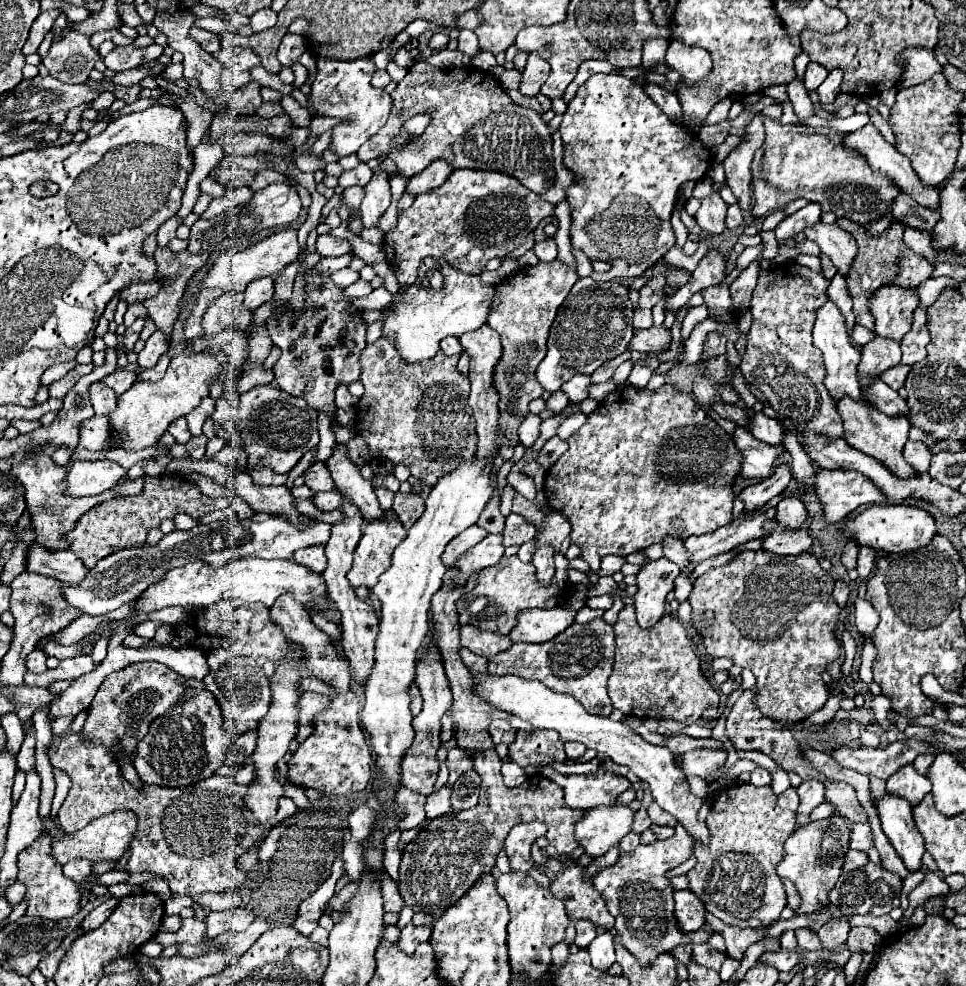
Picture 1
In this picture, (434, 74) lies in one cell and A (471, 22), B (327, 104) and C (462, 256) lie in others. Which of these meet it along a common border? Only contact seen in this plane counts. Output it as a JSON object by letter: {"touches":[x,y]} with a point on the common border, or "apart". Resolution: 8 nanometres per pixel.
{"A":"apart","B":{"touches":[382,127]},"C":{"touches":[500,172]}}

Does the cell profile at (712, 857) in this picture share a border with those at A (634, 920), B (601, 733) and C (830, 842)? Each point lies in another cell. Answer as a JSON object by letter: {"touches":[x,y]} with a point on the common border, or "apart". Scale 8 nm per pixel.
{"A":{"touches":[692,847]},"B":{"touches":[708,837]},"C":{"touches":[782,854]}}

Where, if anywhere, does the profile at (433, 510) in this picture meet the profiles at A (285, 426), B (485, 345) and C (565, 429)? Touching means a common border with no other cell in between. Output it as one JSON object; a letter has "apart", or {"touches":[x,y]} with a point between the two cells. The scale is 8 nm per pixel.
{"A":"apart","B":{"touches":[484,457]},"C":"apart"}

